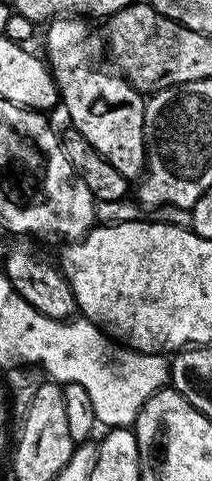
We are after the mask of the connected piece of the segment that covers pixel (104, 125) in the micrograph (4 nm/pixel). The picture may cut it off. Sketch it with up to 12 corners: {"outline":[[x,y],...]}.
{"outline":[[81,17],[44,28],[72,130],[123,177],[146,169],[145,104]]}

